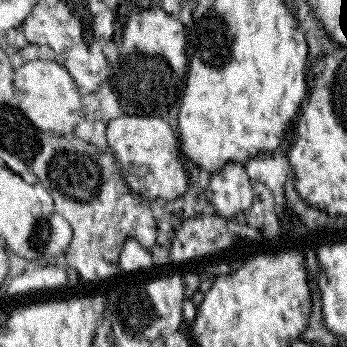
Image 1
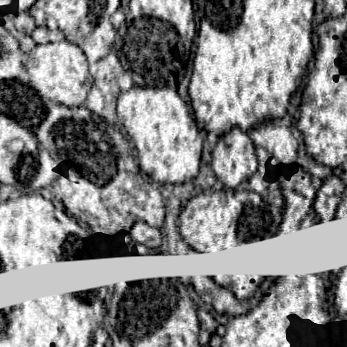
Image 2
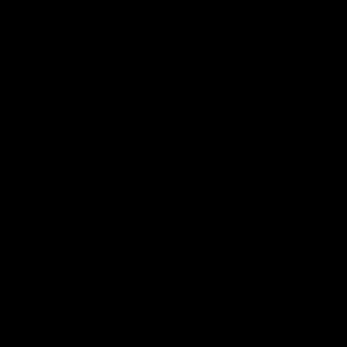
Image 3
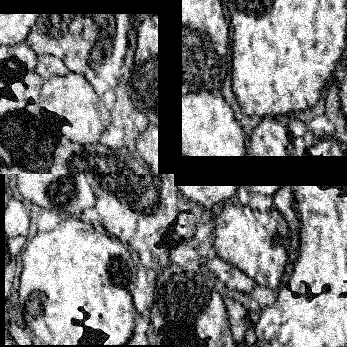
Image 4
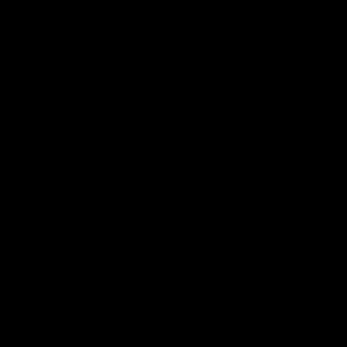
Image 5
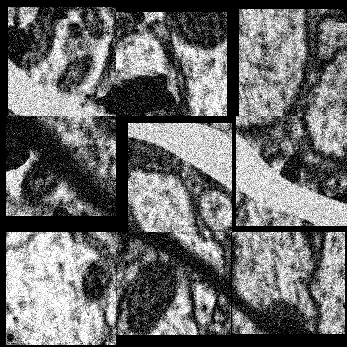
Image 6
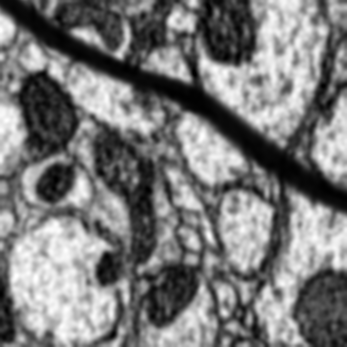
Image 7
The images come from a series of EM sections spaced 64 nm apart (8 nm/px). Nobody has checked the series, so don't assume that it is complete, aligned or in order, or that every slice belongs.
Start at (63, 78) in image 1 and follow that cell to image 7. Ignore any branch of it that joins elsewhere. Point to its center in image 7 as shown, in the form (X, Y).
(117, 94)

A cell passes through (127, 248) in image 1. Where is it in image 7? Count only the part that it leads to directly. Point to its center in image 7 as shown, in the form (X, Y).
(191, 241)

